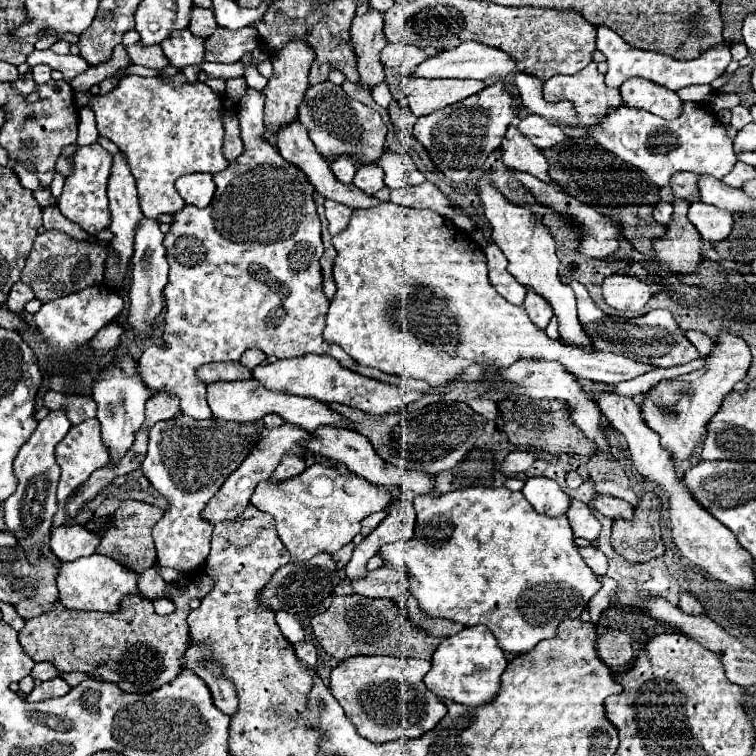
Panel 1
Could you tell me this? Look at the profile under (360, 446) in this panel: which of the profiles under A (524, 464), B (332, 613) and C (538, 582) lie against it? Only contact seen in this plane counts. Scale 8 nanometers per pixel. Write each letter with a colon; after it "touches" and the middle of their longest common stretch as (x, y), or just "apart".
A: apart
B: apart
C: touches (428, 495)

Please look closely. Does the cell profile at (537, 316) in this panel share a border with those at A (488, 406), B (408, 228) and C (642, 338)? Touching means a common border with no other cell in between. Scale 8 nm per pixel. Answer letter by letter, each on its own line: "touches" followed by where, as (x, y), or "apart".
A: apart
B: touches (531, 319)
C: apart

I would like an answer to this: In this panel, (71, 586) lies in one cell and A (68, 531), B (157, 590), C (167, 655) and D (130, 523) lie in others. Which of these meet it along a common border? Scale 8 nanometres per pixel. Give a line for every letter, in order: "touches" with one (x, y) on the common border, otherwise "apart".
A: touches (79, 557)
B: touches (137, 584)
C: touches (98, 610)
D: touches (117, 562)

